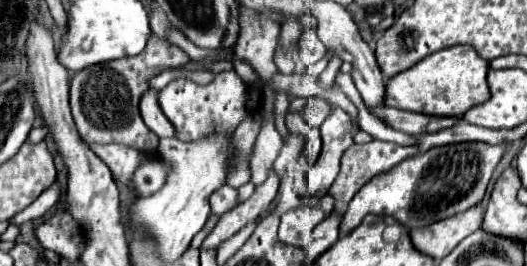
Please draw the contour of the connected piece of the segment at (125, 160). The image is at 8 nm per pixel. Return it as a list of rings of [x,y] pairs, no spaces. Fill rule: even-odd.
[[[93,143],[91,149],[95,151],[95,155],[99,155],[109,165],[113,177],[117,181],[121,181],[125,187],[129,185],[131,173],[139,167],[143,157],[147,155],[143,151],[137,151],[137,149],[131,149],[125,145],[117,145],[117,143],[111,143],[111,145],[95,145]]]

